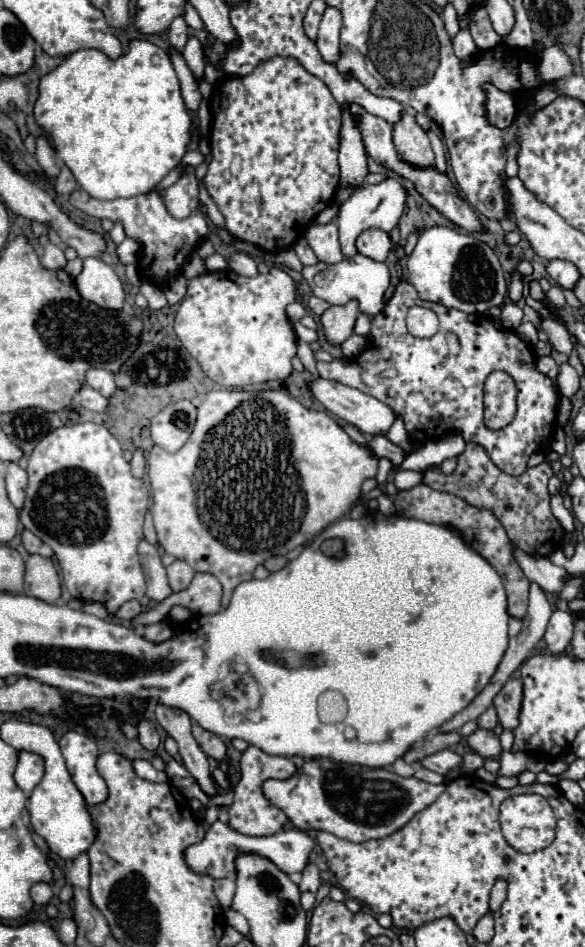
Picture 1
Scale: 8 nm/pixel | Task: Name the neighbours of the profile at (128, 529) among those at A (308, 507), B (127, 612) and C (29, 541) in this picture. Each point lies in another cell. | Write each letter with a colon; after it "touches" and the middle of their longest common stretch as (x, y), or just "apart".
A: touches (150, 496)
B: touches (124, 603)
C: touches (40, 539)

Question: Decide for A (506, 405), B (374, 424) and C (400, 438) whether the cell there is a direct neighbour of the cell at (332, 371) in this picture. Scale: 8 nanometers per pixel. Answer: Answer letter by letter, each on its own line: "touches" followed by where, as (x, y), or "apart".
A: touches (482, 399)
B: touches (361, 391)
C: touches (406, 429)

